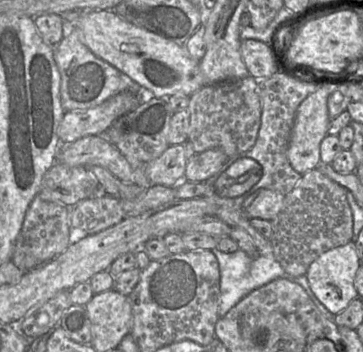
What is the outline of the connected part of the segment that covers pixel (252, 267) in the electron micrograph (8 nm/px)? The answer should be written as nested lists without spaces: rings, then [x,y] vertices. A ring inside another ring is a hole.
[[[219,249],[211,250],[216,256],[220,269],[220,299],[219,299],[219,317],[225,316],[228,311],[235,306],[242,298],[247,296],[251,291],[269,283],[278,278],[286,278],[301,285],[317,306],[320,312],[330,321],[335,321],[335,316],[331,313],[313,293],[306,275],[293,277],[285,272],[281,265],[275,259],[271,250],[260,251],[258,257],[251,257],[246,252],[237,250],[233,253],[222,252]]]

